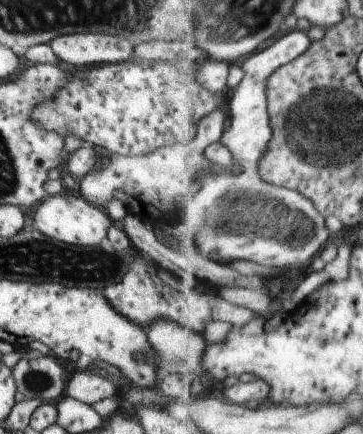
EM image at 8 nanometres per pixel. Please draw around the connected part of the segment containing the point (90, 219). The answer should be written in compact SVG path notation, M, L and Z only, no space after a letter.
M64 193L45 197L33 210L29 211L29 214L34 222L33 227L37 231L51 239L74 246L99 245L106 239L108 229L113 223L106 215L105 209L87 203L82 197Z

